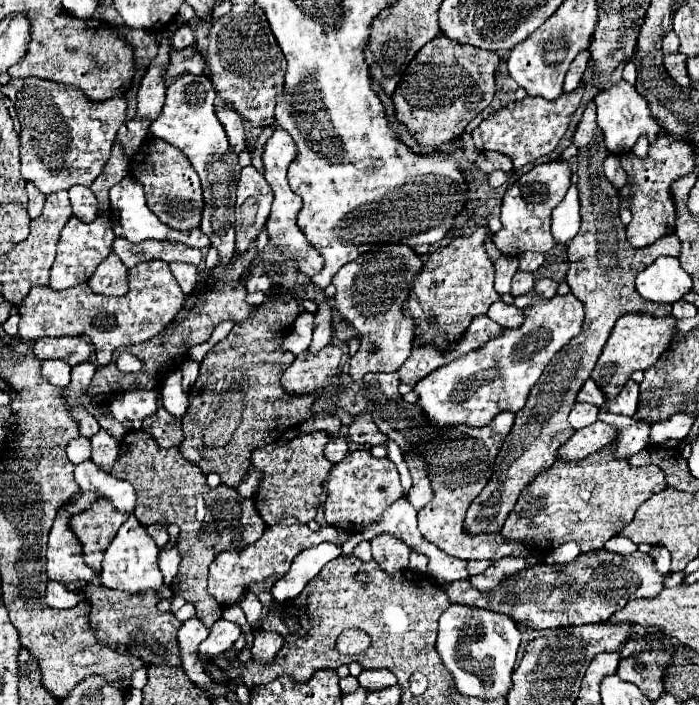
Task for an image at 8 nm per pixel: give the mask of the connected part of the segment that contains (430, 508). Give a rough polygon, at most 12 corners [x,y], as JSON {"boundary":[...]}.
{"boundary":[[397,373],[337,393],[403,451],[421,449],[435,491],[421,535],[457,559],[539,557],[463,521],[513,427],[433,429],[397,393]]}

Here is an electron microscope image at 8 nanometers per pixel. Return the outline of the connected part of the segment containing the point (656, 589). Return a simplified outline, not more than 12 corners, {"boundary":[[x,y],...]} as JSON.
{"boundary":[[635,551],[539,561],[451,603],[545,631],[607,621],[657,597],[665,575]]}

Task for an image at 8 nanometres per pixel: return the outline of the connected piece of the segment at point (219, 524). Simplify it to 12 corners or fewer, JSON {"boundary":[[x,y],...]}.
{"boundary":[[143,429],[121,439],[111,475],[133,515],[181,529],[175,595],[211,627],[209,563],[265,531],[255,503]]}

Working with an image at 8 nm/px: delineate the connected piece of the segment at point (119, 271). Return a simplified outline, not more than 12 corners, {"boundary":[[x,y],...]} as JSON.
{"boundary":[[111,253],[89,279],[101,295],[127,295],[129,269]]}

